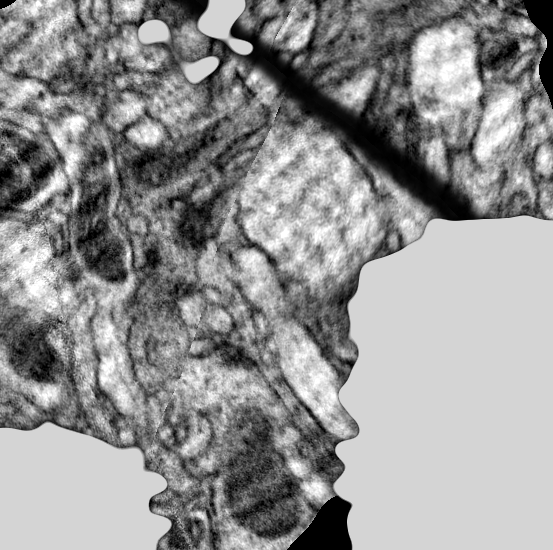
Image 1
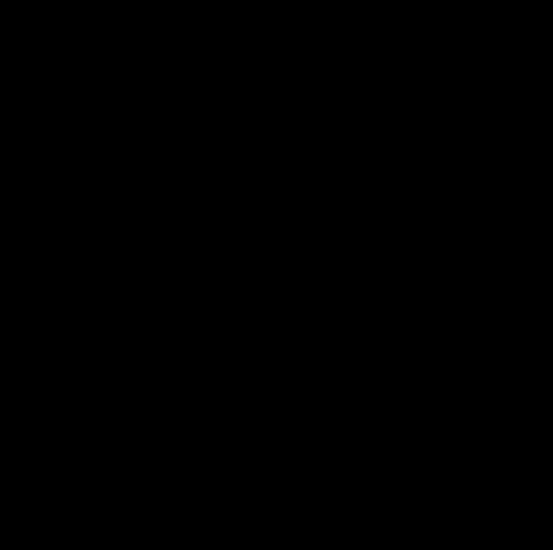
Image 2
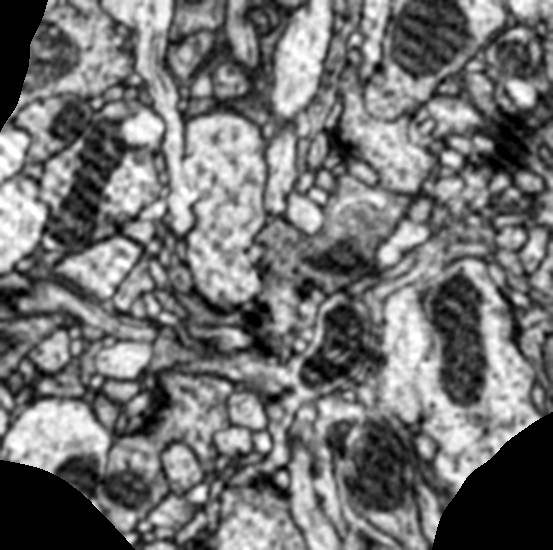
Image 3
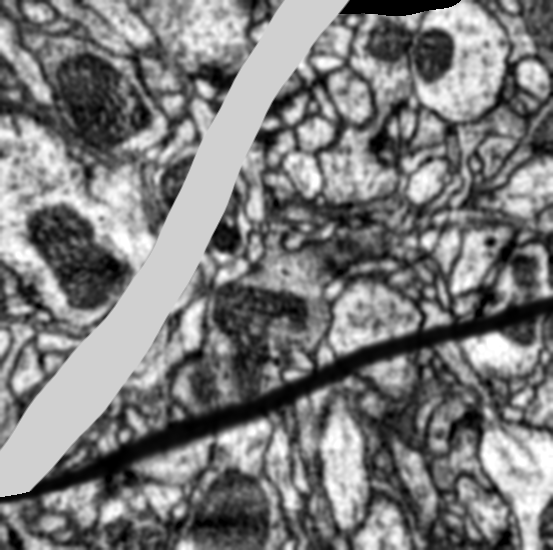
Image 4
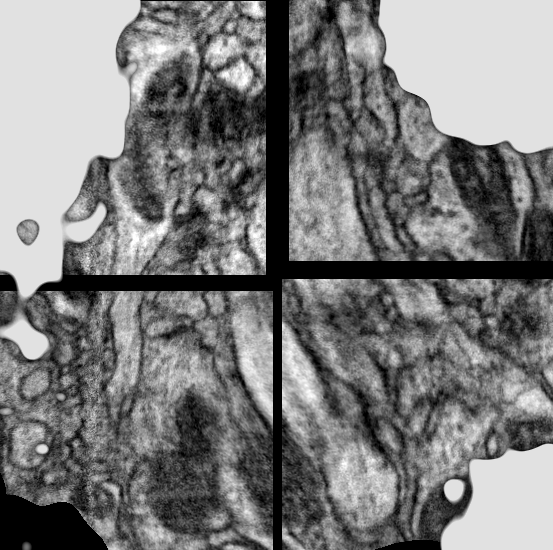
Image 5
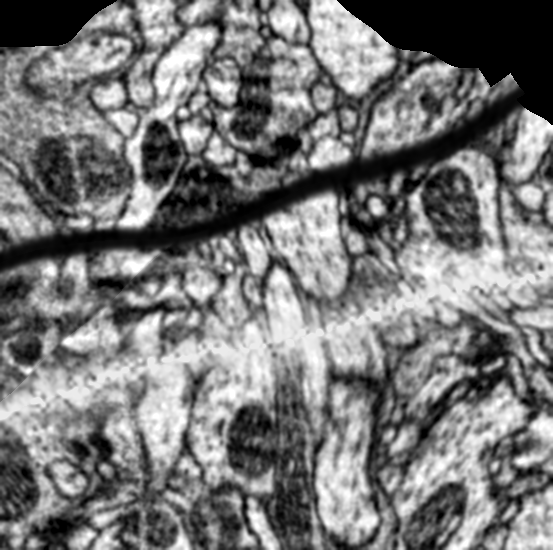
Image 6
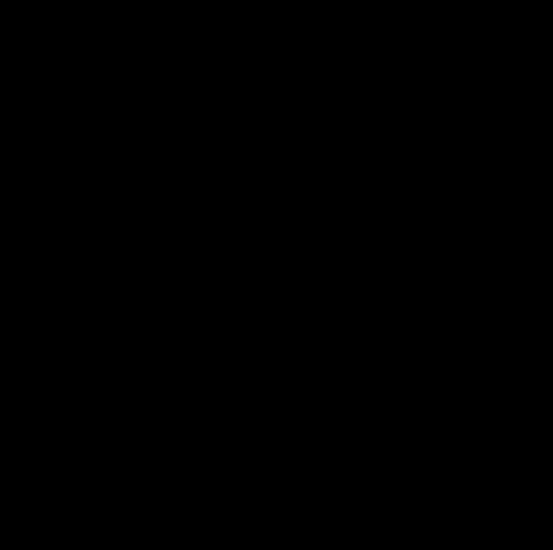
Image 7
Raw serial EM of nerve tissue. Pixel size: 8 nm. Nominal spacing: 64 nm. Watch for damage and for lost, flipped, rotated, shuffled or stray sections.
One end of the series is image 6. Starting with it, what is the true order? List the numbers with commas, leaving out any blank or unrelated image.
6, 5, 1, 3, 4

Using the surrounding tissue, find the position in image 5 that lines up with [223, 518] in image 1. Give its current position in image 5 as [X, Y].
[134, 501]

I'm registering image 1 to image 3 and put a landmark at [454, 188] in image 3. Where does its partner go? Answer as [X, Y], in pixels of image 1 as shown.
[123, 441]

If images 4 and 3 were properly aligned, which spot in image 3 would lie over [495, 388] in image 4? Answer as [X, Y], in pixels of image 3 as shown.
[134, 58]

